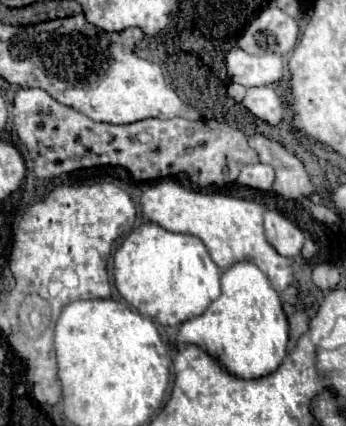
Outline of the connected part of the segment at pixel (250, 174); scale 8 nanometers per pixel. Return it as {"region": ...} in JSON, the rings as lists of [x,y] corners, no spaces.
{"region":[[[248,164],[240,170],[238,182],[256,190],[270,190],[272,188],[272,178],[274,178],[274,170],[268,164]]]}

